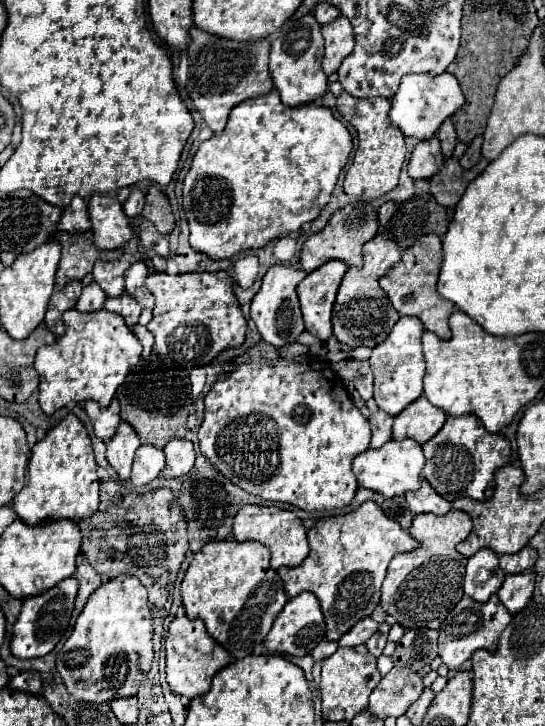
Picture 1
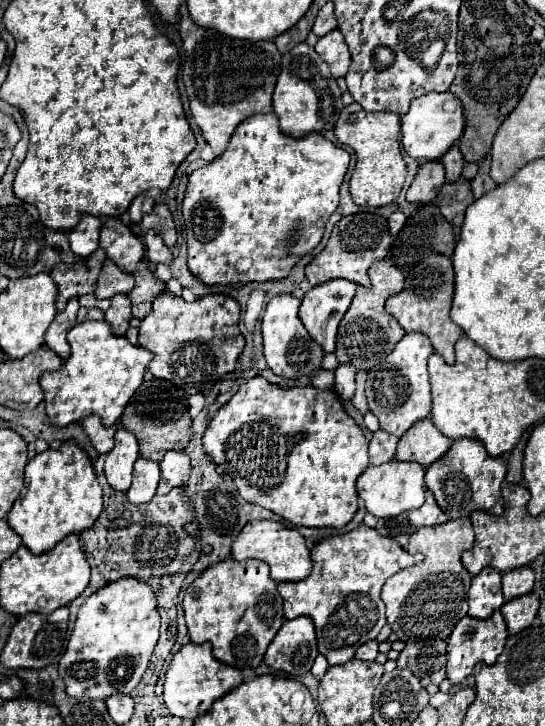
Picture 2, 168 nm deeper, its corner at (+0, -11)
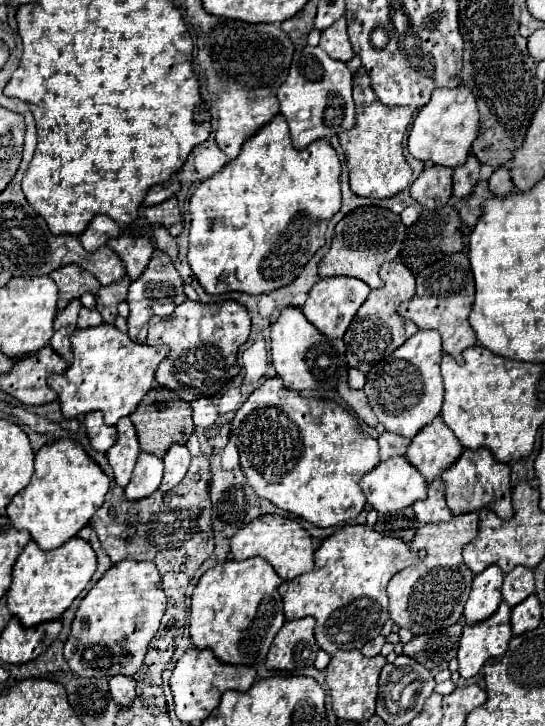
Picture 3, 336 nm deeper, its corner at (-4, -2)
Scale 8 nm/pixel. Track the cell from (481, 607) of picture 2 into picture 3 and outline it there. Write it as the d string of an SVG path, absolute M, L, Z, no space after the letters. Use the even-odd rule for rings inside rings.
M496 564L488 566L484 572L474 576L472 592L464 606L464 618L468 624L490 618L498 610L502 602L502 594L500 594L502 578L504 572Z

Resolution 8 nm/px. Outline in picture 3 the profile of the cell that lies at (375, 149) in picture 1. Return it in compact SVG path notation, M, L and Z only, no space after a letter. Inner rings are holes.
M366 74L354 86L354 104L356 124L340 134L340 144L350 164L350 188L354 194L366 198L392 198L402 192L412 178L412 170L402 154L402 140L414 112L408 106L382 104L372 92Z

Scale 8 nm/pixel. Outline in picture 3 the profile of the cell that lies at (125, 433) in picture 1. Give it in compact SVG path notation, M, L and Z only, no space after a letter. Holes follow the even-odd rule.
M122 418L118 424L118 440L116 444L106 452L110 466L114 470L114 478L118 486L126 486L132 478L132 470L136 464L136 458L140 454L140 446L138 446L138 436L136 436L136 428L132 426L130 418Z

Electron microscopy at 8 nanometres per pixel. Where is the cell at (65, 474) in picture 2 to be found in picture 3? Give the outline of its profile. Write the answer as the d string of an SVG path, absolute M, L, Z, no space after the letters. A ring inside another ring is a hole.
M56 440L36 452L32 480L12 498L6 514L16 530L28 530L40 548L52 550L68 542L90 522L94 512L102 506L108 488L108 476L84 452L80 442Z

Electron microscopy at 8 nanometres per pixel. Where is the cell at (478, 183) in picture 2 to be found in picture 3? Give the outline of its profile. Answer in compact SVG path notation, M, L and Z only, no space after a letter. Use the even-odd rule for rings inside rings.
M502 166L494 170L494 174L492 174L490 180L488 180L488 186L490 186L490 190L492 190L496 196L504 196L504 194L514 192L512 182L508 184L508 170L502 168Z

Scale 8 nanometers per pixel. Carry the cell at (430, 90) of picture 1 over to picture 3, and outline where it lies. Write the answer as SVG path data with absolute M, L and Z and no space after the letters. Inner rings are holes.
M466 86L436 88L428 104L418 110L408 134L408 150L414 158L442 166L458 166L470 152L470 146L478 134L478 108L476 98Z

